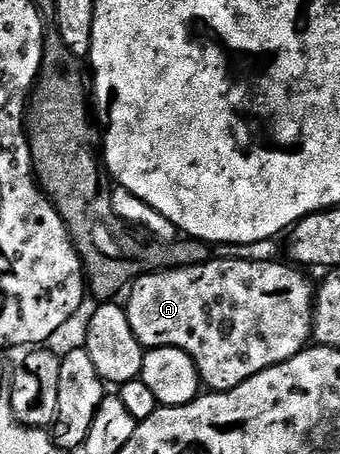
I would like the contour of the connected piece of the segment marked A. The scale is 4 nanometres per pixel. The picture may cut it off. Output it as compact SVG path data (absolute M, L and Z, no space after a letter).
M211 259L204 265L188 267L187 269L167 269L160 273L145 273L144 276L139 277L137 281L129 286L128 294L130 293L130 298L124 301L128 323L132 323L132 331L136 335L136 339L142 344L143 350L159 349L160 347L183 349L196 363L198 374L201 375L203 386L207 390L215 393L223 393L232 387L240 387L240 383L252 379L252 375L256 375L260 371L270 369L273 365L279 365L295 357L297 353L307 348L308 342L312 337L312 330L314 328L314 303L316 300L315 286L313 284L310 286L310 281L302 274L305 272L301 268L291 267L289 264L286 264L287 266L280 264L277 260L222 261Z

